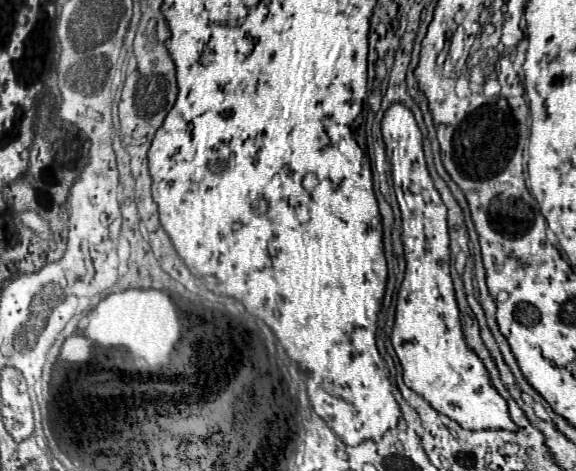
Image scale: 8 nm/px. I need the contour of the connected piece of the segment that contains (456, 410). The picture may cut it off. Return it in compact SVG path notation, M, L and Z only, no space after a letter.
M394 103L384 113L382 137L392 167L396 199L402 211L406 275L398 291L392 345L404 369L404 383L422 395L438 413L448 415L464 429L516 431L516 425L506 411L506 401L490 385L484 365L472 351L468 351L462 337L458 305L450 279L446 207L428 175L422 135L414 115L404 105Z

